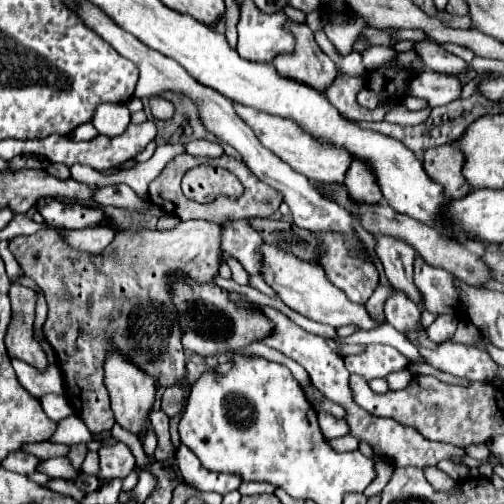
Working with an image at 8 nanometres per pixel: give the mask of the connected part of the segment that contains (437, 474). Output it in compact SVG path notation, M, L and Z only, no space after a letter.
M436 466L424 468L424 476L432 484L432 488L438 490L438 492L448 492L448 490L452 490L452 488L458 486L456 480L452 480L448 474L444 474L442 470L438 470Z

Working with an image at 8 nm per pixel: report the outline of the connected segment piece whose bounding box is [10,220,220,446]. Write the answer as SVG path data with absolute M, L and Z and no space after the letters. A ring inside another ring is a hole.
M196 220L196 222L178 222L178 226L174 226L172 230L154 230L154 232L134 232L134 230L120 230L116 232L116 238L112 240L112 244L102 252L102 254L88 254L88 252L82 252L82 250L76 250L72 248L66 238L58 232L60 228L58 226L52 226L52 224L46 224L48 228L46 230L40 230L36 234L30 234L30 236L16 236L10 240L10 252L14 254L14 258L18 260L20 268L24 270L26 276L30 276L44 292L44 298L46 298L46 304L48 304L48 318L44 322L44 336L46 340L50 342L50 346L54 348L56 352L56 358L58 358L58 366L64 374L64 392L66 392L66 398L70 400L70 406L74 408L74 412L82 418L82 422L88 426L88 430L92 434L100 434L100 432L108 432L112 426L114 426L114 414L110 410L110 398L108 398L108 392L106 392L106 386L104 386L104 362L106 362L106 354L110 348L118 348L118 352L122 356L126 356L134 366L142 368L142 372L146 372L148 376L152 376L158 386L166 388L166 386L172 386L172 384L182 384L185 392L185 402L182 412L170 419L170 434L172 434L172 440L176 446L180 446L180 436L178 436L178 424L182 414L184 414L185 406L190 394L190 386L184 383L186 355L182 350L182 324L178 324L178 312L174 312L174 304L172 304L172 292L170 292L170 272L174 274L176 270L180 272L186 272L186 276L198 284L206 284L206 282L212 282L214 276L218 274L218 264L220 264L220 226L218 224L212 224L212 222L202 222L202 220Z

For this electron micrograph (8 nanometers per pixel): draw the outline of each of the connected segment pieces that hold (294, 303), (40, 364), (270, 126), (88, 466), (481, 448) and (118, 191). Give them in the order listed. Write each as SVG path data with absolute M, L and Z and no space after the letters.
M266 242L260 244L260 256L262 256L262 268L260 268L262 278L266 280L268 286L274 288L278 298L290 310L306 316L308 320L330 324L334 328L346 326L346 324L356 324L362 330L372 330L372 328L380 326L378 322L374 322L368 316L368 312L362 304L350 302L340 288L330 284L330 280L326 278L326 272L316 262L302 260L302 258L288 254L288 252L282 252L280 248L274 248L272 244L266 244Z
M12 284L8 290L12 302L12 320L8 324L8 332L4 338L6 350L10 358L24 360L36 368L46 368L48 360L44 350L32 336L34 324L34 308L36 308L36 294L30 288Z
M234 104L234 110L256 132L260 144L266 146L270 152L274 152L280 160L290 164L296 172L304 174L308 180L314 180L314 182L344 184L346 172L354 160L354 158L350 158L350 152L346 152L346 148L334 148L334 144L322 144L320 140L314 140L314 136L310 136L304 128L298 128L298 124L294 124L294 120L270 116L266 112L258 112L258 110L242 106L242 104Z
M88 452L86 454L86 460L82 464L82 472L88 474L88 476L98 476L100 468L98 468L98 454L96 452Z
M470 444L470 446L464 448L464 452L466 452L468 456L472 456L472 458L476 458L476 460L484 460L484 458L488 458L488 454L490 454L486 444Z
M126 184L98 188L98 190L94 190L92 200L96 200L98 204L110 204L110 206L120 206L120 208L128 208L128 210L150 208L150 202L144 202L142 198L138 198L136 192Z

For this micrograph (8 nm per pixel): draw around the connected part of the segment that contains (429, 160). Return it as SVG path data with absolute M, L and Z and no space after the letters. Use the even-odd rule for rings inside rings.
M446 144L446 146L426 150L422 164L424 164L424 170L432 176L432 180L444 186L444 192L448 198L456 200L470 194L472 186L462 174L464 152L460 150L458 144Z

